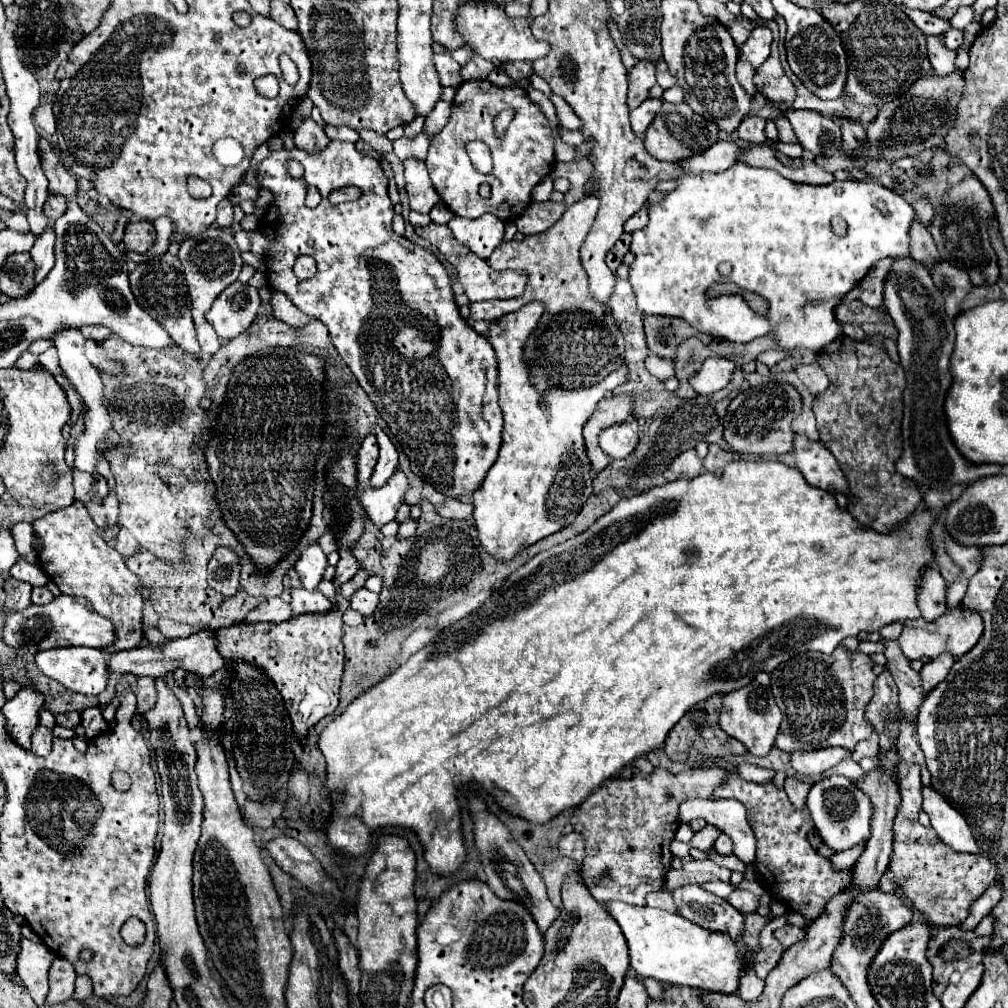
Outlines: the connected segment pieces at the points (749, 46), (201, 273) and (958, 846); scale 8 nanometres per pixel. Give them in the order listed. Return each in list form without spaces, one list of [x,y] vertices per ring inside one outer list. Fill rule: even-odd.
[[[757,26],[741,48],[741,56],[737,62],[737,80],[751,96],[757,92],[757,88],[753,84],[755,66],[761,66],[765,62],[765,58],[769,56],[769,46],[771,46],[772,40],[770,29],[765,26]]]
[[[211,226],[209,230],[205,230],[199,236],[193,236],[189,240],[185,240],[181,244],[179,250],[179,260],[183,264],[183,272],[187,278],[187,286],[189,286],[189,298],[191,298],[191,316],[195,322],[195,330],[197,330],[197,338],[201,342],[201,350],[205,354],[215,354],[221,348],[221,342],[213,330],[213,326],[205,320],[205,314],[211,310],[211,304],[215,302],[215,298],[231,284],[237,280],[243,260],[239,256],[239,248],[233,240],[233,234],[225,232],[219,226]]]
[[[923,786],[923,810],[931,818],[931,826],[937,830],[937,836],[957,852],[971,852],[989,858],[975,842],[965,818],[931,786]]]

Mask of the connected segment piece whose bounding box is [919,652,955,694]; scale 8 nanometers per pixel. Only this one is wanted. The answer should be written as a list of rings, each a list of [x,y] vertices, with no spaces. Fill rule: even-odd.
[[[945,652],[921,668],[921,672],[919,672],[921,674],[921,688],[925,690],[925,694],[929,694],[929,690],[933,690],[949,674],[953,662],[955,662],[955,658]]]

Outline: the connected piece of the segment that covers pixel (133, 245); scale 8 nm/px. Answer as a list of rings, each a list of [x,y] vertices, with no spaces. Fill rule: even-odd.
[[[131,222],[125,228],[123,244],[125,244],[127,250],[143,254],[155,242],[155,236],[157,236],[157,232],[155,232],[155,228],[149,222]]]

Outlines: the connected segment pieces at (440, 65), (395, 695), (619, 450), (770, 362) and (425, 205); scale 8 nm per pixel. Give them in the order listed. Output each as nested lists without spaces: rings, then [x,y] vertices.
[[[435,54],[433,56],[433,64],[437,66],[437,74],[441,78],[441,86],[461,86],[461,78],[459,78],[459,64],[453,62],[453,58],[449,54]]]
[[[743,458],[729,464],[721,478],[705,472],[693,480],[667,482],[633,498],[621,500],[577,538],[531,558],[525,566],[503,580],[477,612],[471,612],[455,626],[443,630],[437,640],[413,654],[383,682],[359,694],[341,716],[323,728],[319,734],[319,750],[327,760],[327,786],[331,790],[343,790],[333,792],[335,810],[327,830],[329,844],[349,856],[359,856],[369,846],[369,832],[383,826],[413,828],[425,846],[425,860],[431,870],[443,876],[453,874],[465,860],[457,788],[481,784],[491,790],[489,786],[493,782],[497,786],[493,788],[493,794],[507,812],[537,824],[549,822],[559,812],[581,804],[597,786],[601,786],[601,782],[615,776],[637,756],[663,746],[673,724],[679,722],[693,704],[715,692],[727,694],[737,690],[749,684],[761,670],[773,672],[781,662],[793,656],[793,648],[795,654],[807,650],[831,654],[847,636],[857,636],[863,630],[877,632],[885,624],[919,618],[919,578],[923,566],[931,564],[935,556],[929,542],[929,532],[935,522],[937,516],[931,516],[929,510],[921,510],[911,514],[903,526],[895,526],[895,532],[891,530],[881,536],[871,528],[861,528],[847,508],[839,508],[833,494],[809,486],[797,468],[777,460],[757,462]]]
[[[629,418],[617,426],[609,426],[599,434],[599,446],[611,458],[627,458],[639,442],[637,420]]]
[[[773,348],[773,350],[767,350],[767,352],[759,354],[759,356],[757,356],[757,360],[759,360],[759,362],[763,362],[765,366],[769,366],[769,368],[771,368],[771,366],[775,366],[779,360],[783,360],[785,356],[787,356],[787,354],[785,354],[781,348]]]
[[[417,158],[405,160],[405,182],[411,200],[411,210],[428,214],[440,202],[423,160]]]

